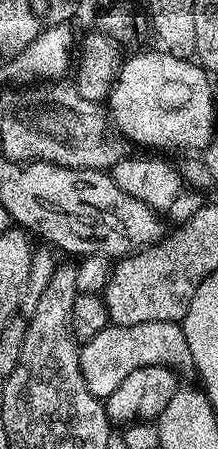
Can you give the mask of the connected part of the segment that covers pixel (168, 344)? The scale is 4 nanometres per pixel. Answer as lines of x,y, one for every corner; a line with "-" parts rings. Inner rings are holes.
140,322
136,326
120,326
111,324
100,330
96,338
85,341
81,345
82,372
91,393
99,398
110,396
132,374
132,370
140,370
140,366
162,364
173,368
179,374
193,369
192,350
188,350
188,338
184,338
184,330
178,322

